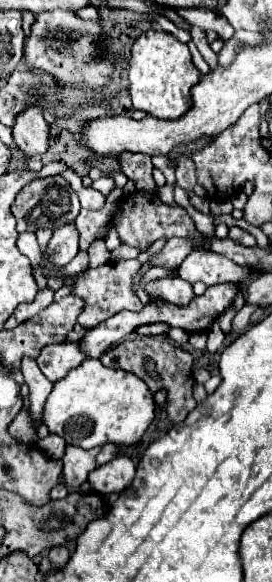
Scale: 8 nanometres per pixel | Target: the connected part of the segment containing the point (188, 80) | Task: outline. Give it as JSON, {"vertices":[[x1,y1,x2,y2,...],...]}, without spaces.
{"vertices":[[147,29,131,47,129,93,135,109,143,109,159,119,177,119,191,105,191,87,199,81,199,71,191,61,189,47,165,31]]}

